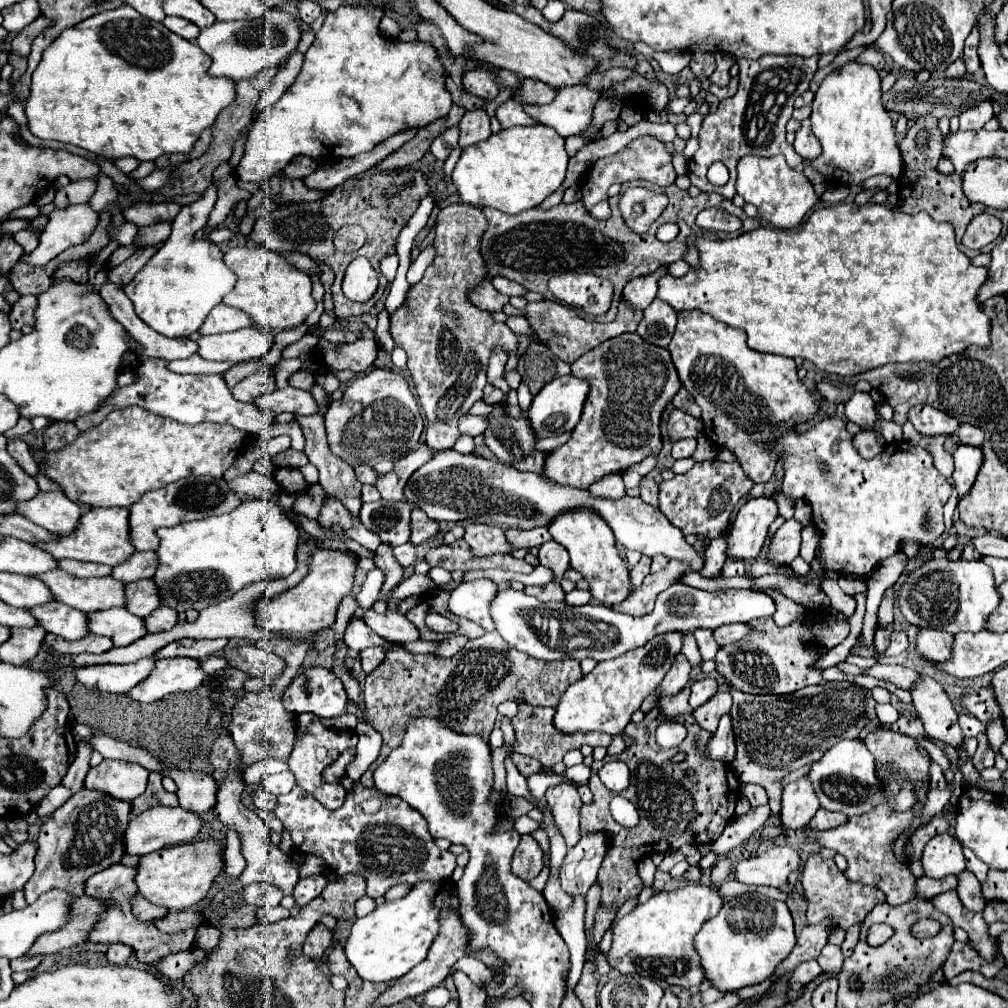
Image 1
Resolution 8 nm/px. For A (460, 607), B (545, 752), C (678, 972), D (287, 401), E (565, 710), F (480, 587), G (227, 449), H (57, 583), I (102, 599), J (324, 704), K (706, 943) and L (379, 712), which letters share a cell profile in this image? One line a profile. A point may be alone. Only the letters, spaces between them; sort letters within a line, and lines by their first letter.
A F
B
C
D
E
G
H I
J
K
L

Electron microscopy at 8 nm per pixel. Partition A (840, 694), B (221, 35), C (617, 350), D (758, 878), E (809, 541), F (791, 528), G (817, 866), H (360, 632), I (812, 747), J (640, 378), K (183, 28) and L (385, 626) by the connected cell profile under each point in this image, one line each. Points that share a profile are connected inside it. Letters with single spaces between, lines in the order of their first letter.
A I
B
C J
D
E
F
G
H
K
L

